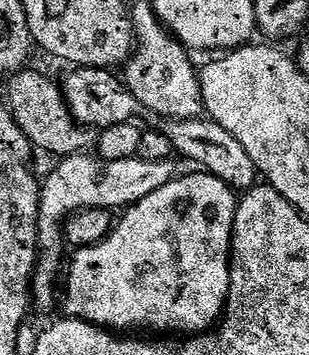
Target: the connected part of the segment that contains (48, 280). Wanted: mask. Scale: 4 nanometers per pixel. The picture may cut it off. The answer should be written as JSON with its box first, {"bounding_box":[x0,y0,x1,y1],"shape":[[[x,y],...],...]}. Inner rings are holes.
{"bounding_box":[32,152,179,310],"shape":[[[82,152],[62,157],[57,167],[41,182],[41,211],[37,221],[37,240],[40,246],[39,261],[33,275],[32,301],[41,310],[49,310],[59,302],[59,279],[63,274],[61,246],[63,247],[62,223],[82,210],[112,210],[117,206],[128,208],[139,200],[159,192],[159,188],[178,177],[179,170],[173,160],[159,161],[130,156],[123,160],[106,162],[100,157]]]}

